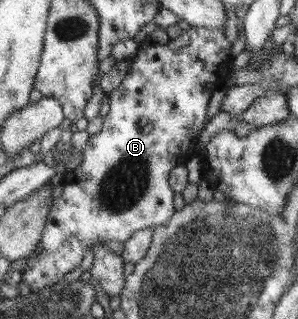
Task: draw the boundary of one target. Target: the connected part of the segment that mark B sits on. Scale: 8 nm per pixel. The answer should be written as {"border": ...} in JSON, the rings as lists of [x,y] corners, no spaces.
{"border":[[[190,26],[189,29],[182,30],[180,35],[168,40],[166,47],[168,47],[172,53],[164,53],[164,45],[155,44],[149,42],[149,40],[138,43],[137,51],[134,54],[129,72],[121,81],[119,88],[107,94],[107,97],[110,99],[110,110],[109,113],[103,117],[103,128],[100,132],[89,136],[89,140],[82,153],[80,165],[71,171],[72,179],[66,179],[66,181],[70,181],[70,183],[64,183],[62,195],[60,195],[58,199],[54,199],[53,205],[50,207],[50,214],[46,221],[44,234],[42,234],[41,242],[38,245],[38,247],[42,249],[40,256],[36,257],[31,254],[30,257],[32,256],[32,259],[21,273],[22,281],[28,284],[31,292],[40,292],[42,288],[60,282],[66,273],[70,273],[76,266],[80,265],[84,247],[91,247],[97,243],[105,244],[108,241],[121,241],[125,243],[134,232],[165,225],[174,216],[175,209],[173,199],[175,194],[170,188],[170,171],[172,171],[173,167],[186,164],[196,152],[196,143],[198,142],[200,131],[202,131],[206,121],[206,111],[212,93],[224,87],[227,83],[229,74],[232,72],[231,66],[235,57],[230,52],[231,43],[228,42],[224,32],[222,30],[211,30],[205,27]]]}

